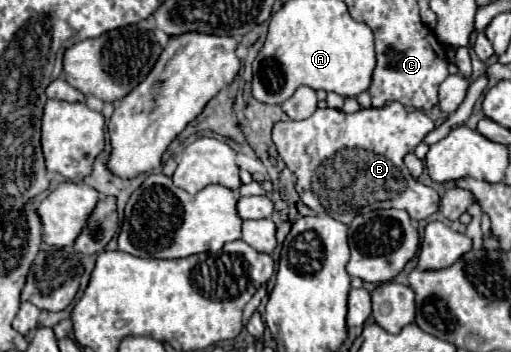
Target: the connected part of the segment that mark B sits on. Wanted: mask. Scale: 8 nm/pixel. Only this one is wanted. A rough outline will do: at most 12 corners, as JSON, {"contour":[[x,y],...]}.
{"contour":[[399,102],[317,108],[273,142],[315,214],[351,224],[439,194],[403,156],[435,124]]}

